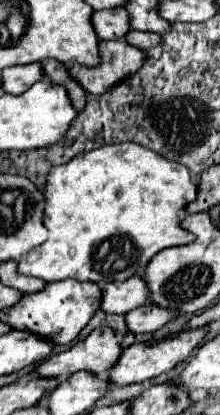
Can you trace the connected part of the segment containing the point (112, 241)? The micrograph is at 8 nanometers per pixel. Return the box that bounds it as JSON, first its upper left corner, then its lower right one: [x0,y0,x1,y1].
[19,142,197,282]

